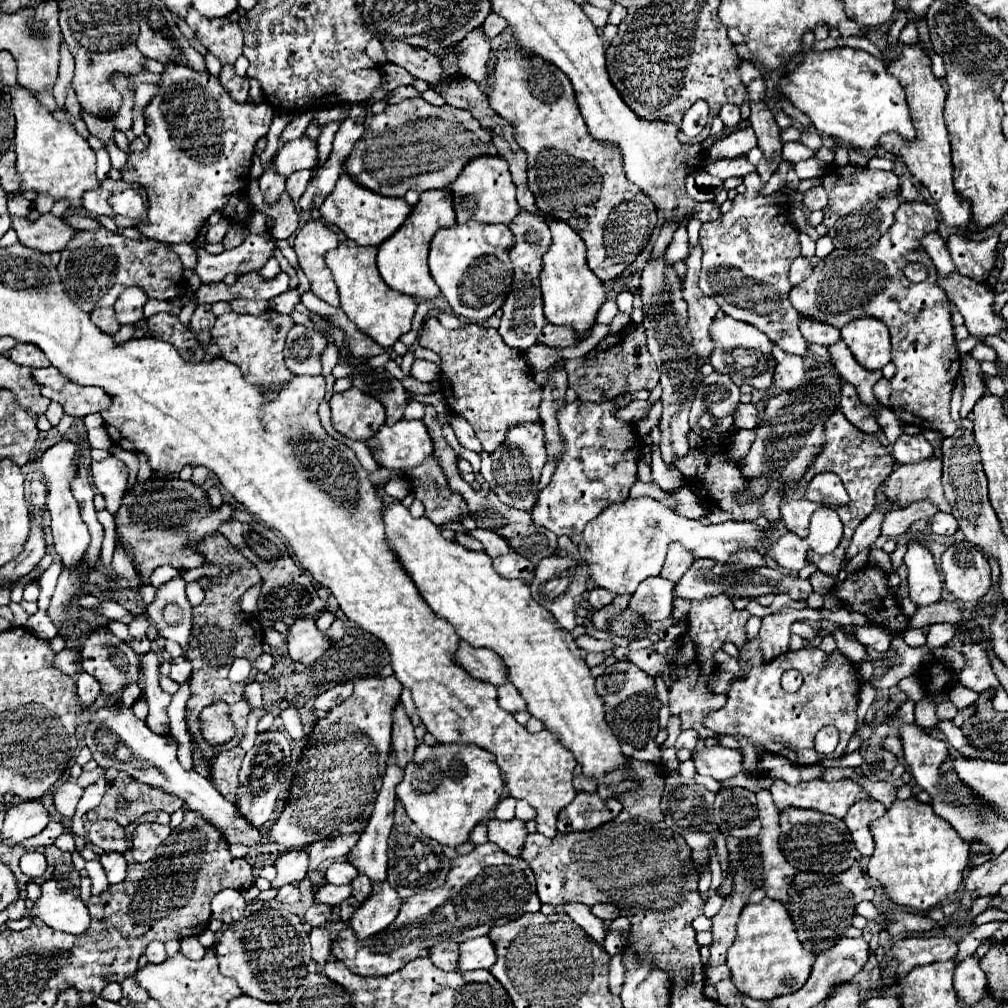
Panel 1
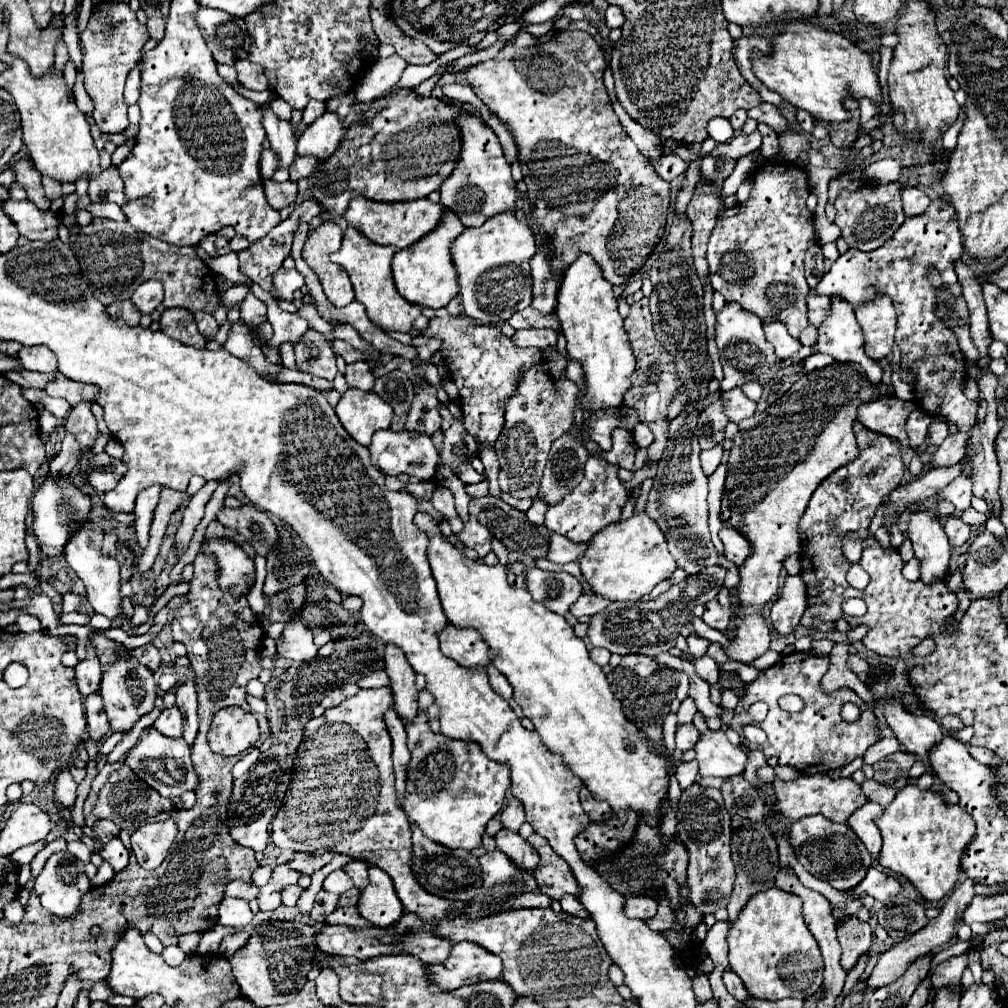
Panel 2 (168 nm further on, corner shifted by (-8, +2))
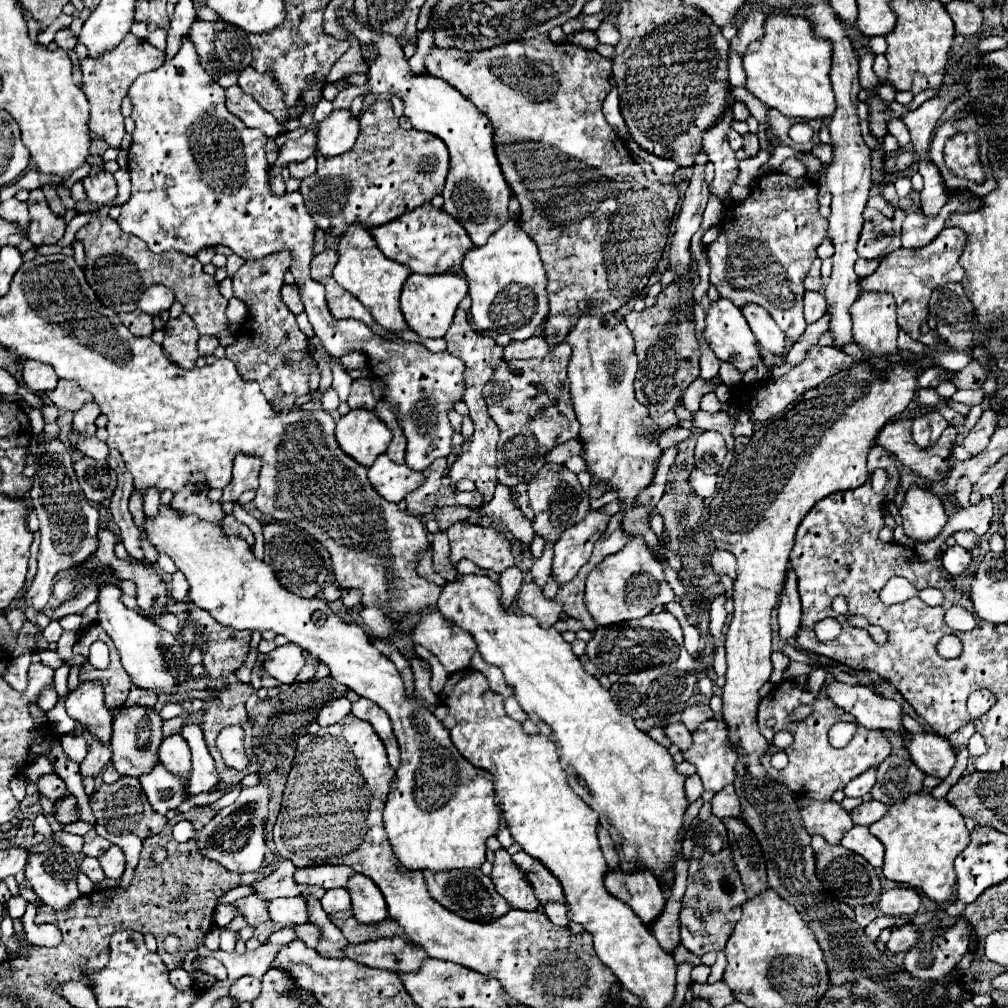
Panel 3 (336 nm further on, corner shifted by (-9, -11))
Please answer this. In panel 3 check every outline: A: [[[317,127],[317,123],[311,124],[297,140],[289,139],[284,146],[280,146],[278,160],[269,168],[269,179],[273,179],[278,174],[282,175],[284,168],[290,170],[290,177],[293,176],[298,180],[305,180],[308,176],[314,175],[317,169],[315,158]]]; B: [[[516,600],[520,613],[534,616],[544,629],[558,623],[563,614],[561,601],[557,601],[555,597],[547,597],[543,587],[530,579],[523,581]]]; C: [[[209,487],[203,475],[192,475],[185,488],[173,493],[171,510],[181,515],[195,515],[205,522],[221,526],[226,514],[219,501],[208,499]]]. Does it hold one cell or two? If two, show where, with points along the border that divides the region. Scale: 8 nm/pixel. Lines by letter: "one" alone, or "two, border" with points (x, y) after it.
A: two, border (314, 156), (293, 162), (287, 167)
B: one
C: one

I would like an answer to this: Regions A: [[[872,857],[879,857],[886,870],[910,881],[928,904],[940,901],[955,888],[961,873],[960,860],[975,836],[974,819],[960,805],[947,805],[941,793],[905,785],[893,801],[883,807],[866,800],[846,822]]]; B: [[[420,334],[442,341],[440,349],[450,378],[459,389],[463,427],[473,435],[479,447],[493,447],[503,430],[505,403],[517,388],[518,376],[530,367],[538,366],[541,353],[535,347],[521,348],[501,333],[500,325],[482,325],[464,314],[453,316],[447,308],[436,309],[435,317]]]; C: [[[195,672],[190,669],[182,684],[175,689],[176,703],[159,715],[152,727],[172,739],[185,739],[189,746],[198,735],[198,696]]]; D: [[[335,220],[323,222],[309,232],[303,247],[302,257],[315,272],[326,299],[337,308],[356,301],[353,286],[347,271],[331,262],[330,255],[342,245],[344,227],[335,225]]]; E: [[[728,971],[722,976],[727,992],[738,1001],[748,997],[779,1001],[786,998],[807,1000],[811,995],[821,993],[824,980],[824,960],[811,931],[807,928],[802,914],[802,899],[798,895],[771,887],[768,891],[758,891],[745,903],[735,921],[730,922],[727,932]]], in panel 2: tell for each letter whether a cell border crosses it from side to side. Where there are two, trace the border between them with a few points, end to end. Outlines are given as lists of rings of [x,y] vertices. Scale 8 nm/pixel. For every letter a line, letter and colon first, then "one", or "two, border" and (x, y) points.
A: two, border (883, 807), (882, 811), (874, 819), (874, 824), (881, 836), (881, 848), (878, 855)
B: one
C: two, border (175, 705), (181, 715), (184, 726), (182, 737)
D: one
E: two, border (729, 970), (732, 970), (740, 978), (749, 995)

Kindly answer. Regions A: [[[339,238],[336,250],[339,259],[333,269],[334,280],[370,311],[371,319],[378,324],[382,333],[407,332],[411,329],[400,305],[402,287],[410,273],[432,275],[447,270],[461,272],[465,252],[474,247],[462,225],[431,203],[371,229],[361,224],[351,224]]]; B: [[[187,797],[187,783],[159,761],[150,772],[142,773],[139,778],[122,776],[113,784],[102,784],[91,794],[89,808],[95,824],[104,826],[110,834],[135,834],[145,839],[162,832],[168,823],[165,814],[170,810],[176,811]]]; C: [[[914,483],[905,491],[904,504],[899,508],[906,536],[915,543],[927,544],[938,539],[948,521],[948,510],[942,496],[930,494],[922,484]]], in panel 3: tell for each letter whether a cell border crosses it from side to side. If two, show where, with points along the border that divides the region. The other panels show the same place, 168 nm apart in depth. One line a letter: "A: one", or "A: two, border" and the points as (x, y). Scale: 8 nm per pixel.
A: two, border (369, 229), (368, 231), (377, 247), (387, 257), (403, 263), (412, 272)
B: two, border (139, 778), (138, 783), (151, 807), (164, 815)
C: one

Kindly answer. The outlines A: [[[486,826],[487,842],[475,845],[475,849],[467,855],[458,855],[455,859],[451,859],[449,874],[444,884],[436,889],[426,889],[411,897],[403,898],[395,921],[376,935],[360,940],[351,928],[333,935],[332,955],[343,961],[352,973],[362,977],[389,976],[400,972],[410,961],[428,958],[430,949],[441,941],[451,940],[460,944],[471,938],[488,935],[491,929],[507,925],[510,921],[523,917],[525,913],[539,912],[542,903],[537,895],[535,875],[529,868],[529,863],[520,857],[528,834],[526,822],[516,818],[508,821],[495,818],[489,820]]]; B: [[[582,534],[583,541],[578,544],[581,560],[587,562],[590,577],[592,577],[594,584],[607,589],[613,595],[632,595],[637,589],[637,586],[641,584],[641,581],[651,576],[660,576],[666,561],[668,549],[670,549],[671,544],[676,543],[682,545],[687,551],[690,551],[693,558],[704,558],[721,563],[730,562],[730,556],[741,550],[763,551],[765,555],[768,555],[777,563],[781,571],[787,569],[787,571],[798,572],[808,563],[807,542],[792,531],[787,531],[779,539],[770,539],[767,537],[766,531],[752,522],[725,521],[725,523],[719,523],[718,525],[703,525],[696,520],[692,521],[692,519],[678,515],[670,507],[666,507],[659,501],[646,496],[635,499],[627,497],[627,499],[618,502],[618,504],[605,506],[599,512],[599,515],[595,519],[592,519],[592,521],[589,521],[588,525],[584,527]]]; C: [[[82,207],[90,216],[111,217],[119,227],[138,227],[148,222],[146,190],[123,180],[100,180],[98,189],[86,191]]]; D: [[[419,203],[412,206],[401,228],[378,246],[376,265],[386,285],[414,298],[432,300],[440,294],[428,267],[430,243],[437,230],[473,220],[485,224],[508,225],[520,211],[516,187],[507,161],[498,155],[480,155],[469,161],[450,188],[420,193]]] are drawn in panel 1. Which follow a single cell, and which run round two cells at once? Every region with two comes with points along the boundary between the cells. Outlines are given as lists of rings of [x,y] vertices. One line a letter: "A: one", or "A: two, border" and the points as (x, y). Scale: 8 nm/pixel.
A: two, border (488, 840), (495, 843), (504, 852), (519, 857)
B: one
C: one
D: two, border (450, 188), (453, 205), (456, 222)

